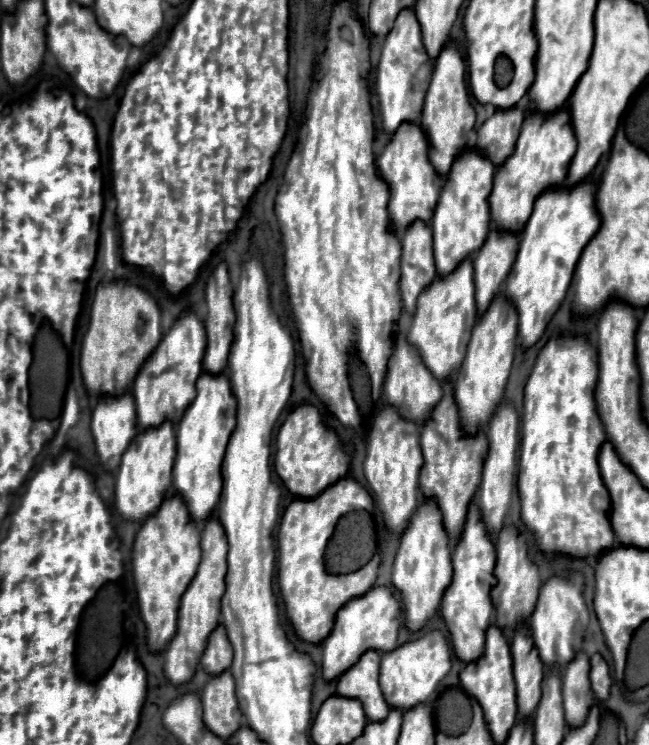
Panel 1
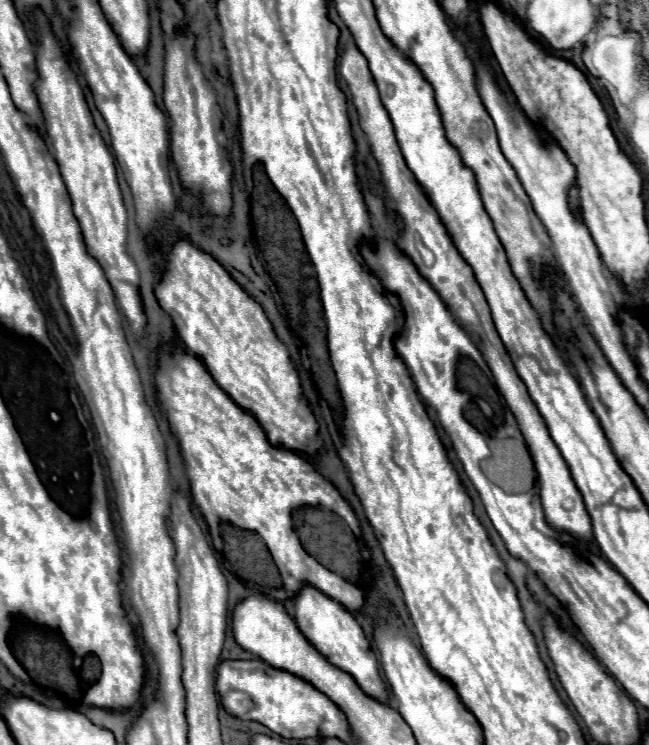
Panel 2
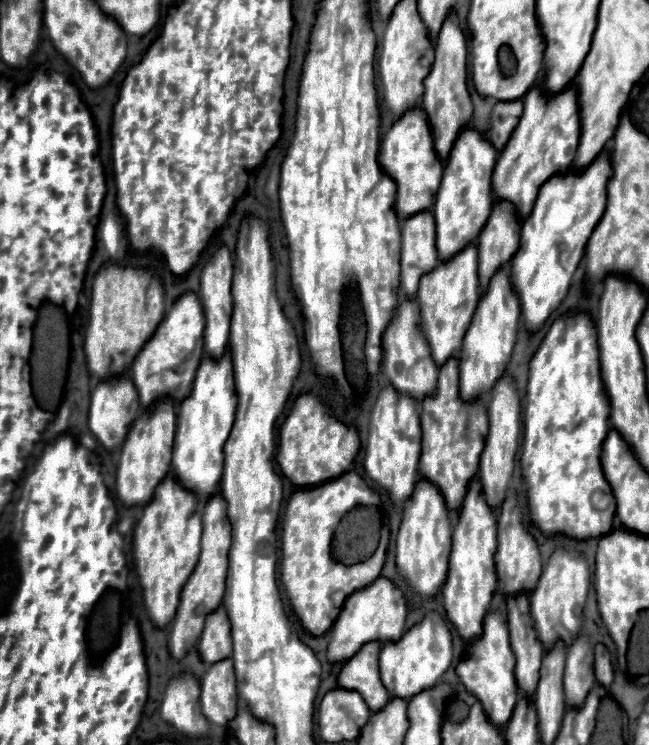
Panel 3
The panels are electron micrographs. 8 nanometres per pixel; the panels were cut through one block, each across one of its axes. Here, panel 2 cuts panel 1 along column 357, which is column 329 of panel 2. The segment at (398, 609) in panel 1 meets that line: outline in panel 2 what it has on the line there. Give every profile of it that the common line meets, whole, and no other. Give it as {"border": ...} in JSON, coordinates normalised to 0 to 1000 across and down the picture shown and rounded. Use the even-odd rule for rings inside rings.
{"border":[[[468,787],[462,797],[453,803],[456,813],[456,838],[462,848],[471,854],[471,859],[518,897],[536,902],[558,929],[564,929],[570,937],[598,945],[598,929],[595,918],[586,907],[586,891],[579,886],[579,875],[570,867],[570,859],[564,856],[558,840],[549,835],[549,830],[521,808],[499,800],[493,792]]]}

